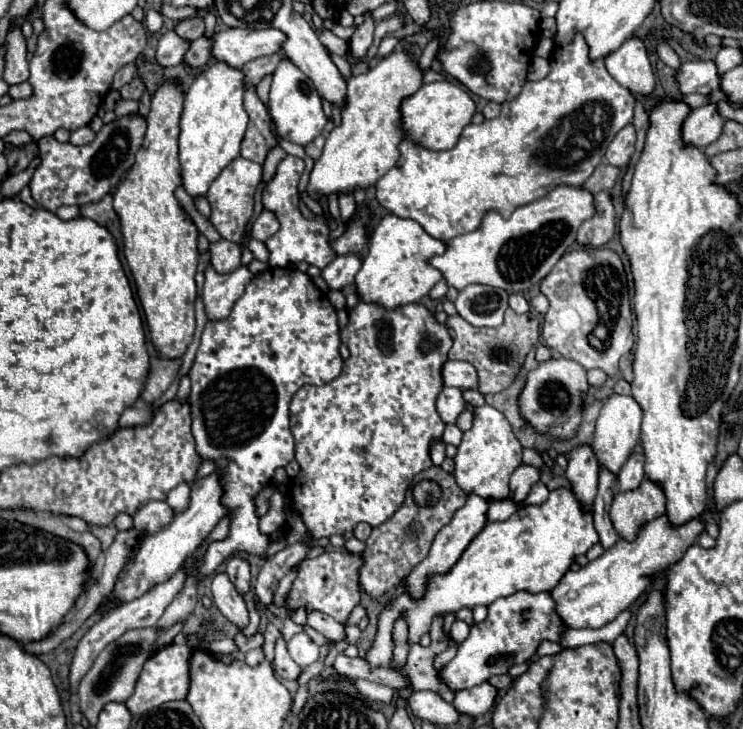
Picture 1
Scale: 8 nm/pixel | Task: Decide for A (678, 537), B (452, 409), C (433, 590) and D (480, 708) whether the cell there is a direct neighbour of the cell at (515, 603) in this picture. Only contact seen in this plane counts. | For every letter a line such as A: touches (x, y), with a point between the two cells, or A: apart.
A: touches (557, 611)
B: apart
C: touches (517, 591)
D: touches (472, 686)

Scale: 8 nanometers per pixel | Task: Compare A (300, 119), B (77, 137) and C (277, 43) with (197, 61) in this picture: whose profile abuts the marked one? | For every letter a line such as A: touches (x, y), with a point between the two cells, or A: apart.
A: apart
B: apart
C: touches (212, 45)

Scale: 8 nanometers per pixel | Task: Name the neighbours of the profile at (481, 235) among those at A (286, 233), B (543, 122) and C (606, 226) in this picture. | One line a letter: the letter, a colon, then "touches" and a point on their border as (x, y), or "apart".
A: apart
B: touches (514, 210)
C: touches (586, 220)

